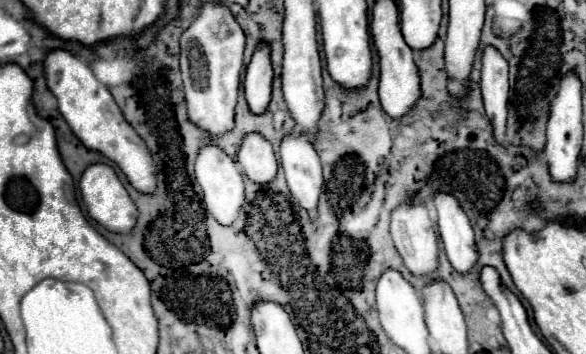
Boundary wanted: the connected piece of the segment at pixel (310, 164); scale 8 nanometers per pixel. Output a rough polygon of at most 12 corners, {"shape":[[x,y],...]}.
{"shape":[[303,134],[283,138],[281,166],[293,202],[317,218],[321,162]]}

